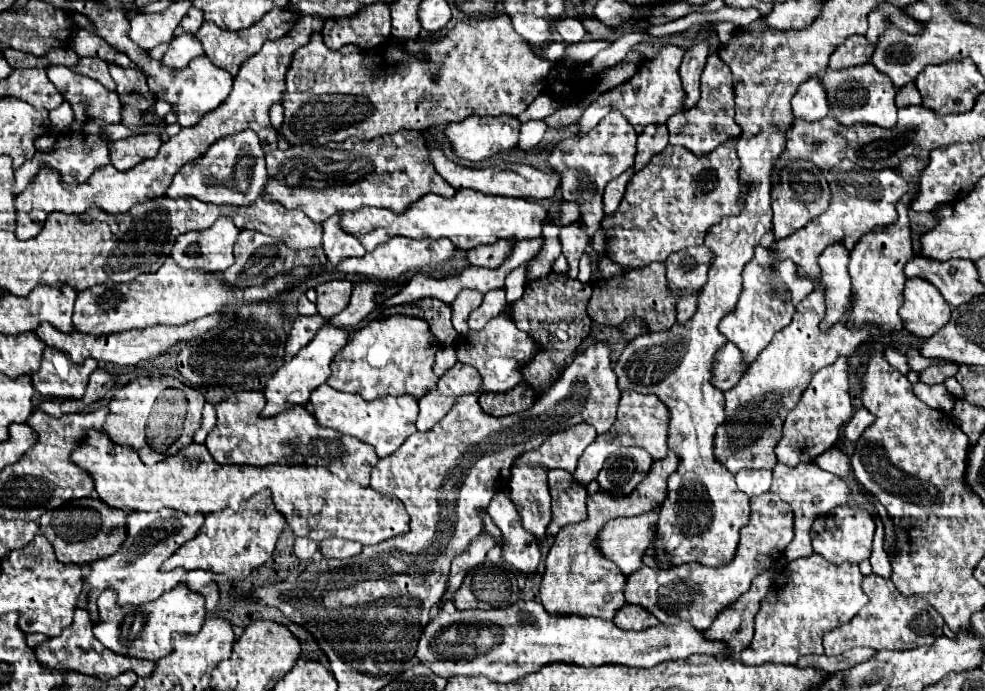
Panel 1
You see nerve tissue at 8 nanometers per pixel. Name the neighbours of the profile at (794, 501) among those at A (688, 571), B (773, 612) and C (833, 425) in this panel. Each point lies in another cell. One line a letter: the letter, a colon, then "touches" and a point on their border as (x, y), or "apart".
A: touches (793, 519)
B: touches (798, 557)
C: touches (794, 464)

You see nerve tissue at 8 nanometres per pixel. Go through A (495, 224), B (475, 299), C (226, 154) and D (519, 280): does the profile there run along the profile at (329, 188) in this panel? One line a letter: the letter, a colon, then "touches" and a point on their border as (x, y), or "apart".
A: touches (406, 208)
B: apart
C: touches (267, 174)
D: apart

